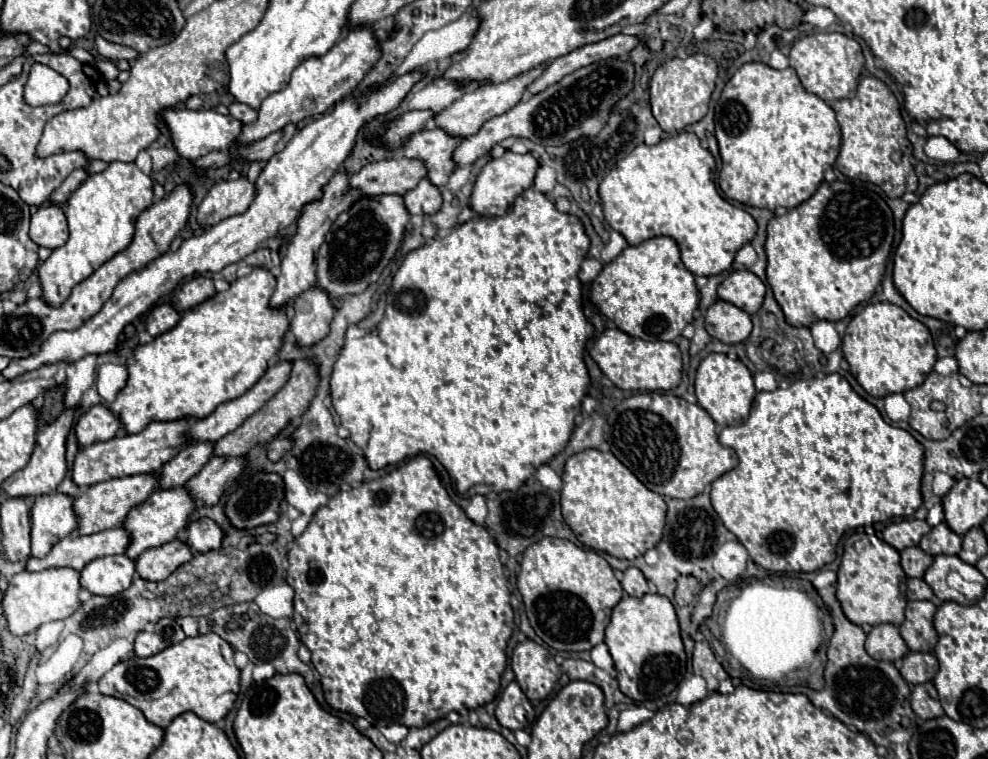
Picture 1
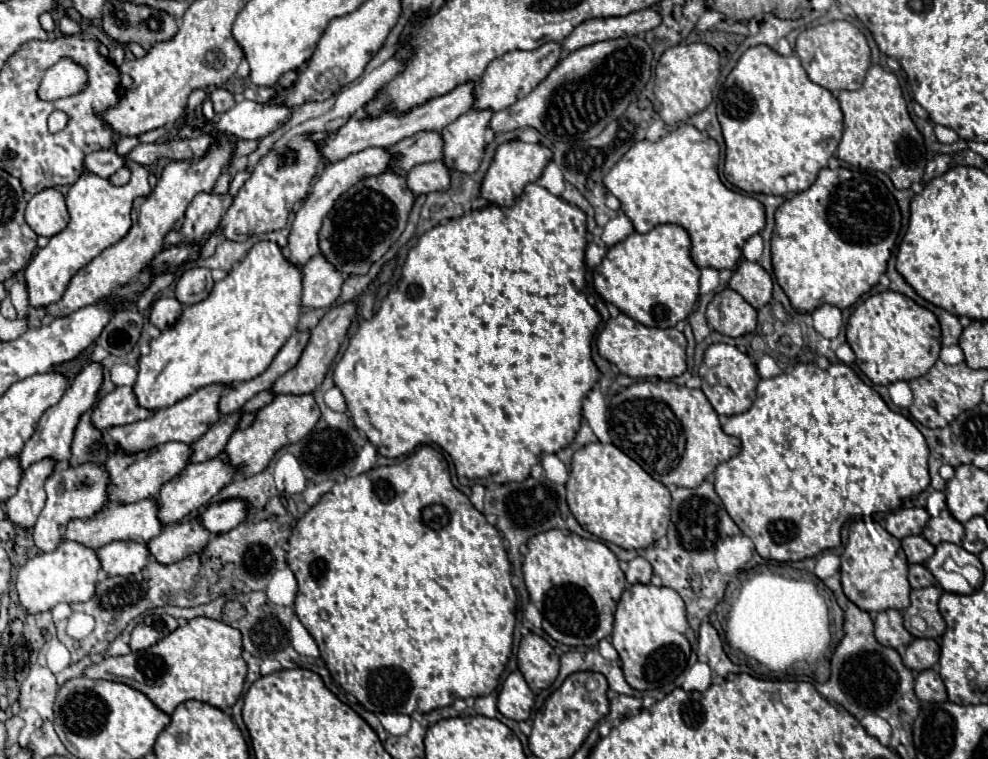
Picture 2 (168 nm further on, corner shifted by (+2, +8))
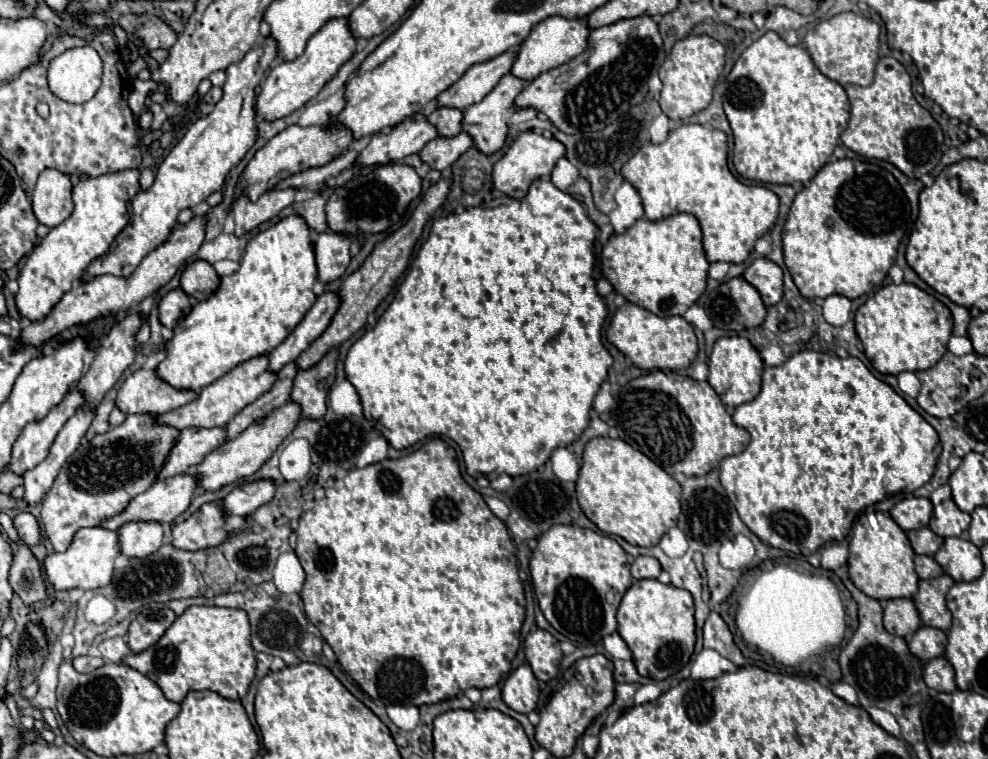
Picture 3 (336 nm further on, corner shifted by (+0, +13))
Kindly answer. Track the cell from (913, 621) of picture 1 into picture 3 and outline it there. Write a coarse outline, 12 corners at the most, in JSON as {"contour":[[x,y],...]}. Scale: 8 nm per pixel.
{"contour":[[949,576],[921,580],[913,598],[925,626],[951,626],[945,594]]}

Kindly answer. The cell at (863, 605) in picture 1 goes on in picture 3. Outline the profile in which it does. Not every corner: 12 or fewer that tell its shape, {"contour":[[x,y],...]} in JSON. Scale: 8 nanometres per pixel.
{"contour":[[865,510],[849,578],[875,600],[913,598],[915,552],[889,514]]}

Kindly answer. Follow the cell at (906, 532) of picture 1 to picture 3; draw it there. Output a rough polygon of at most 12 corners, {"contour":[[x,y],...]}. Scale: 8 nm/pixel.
{"contour":[[907,498],[893,506],[901,530],[929,524],[929,498]]}

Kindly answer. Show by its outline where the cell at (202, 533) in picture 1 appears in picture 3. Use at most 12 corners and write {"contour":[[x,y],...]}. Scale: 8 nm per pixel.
{"contour":[[271,480],[233,488],[221,502],[225,516],[249,516],[275,494]]}

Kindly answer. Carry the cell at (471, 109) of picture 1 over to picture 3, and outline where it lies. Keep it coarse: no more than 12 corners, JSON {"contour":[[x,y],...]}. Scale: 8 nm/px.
{"contour":[[551,16],[519,46],[515,78],[531,82],[587,48],[585,20]]}

